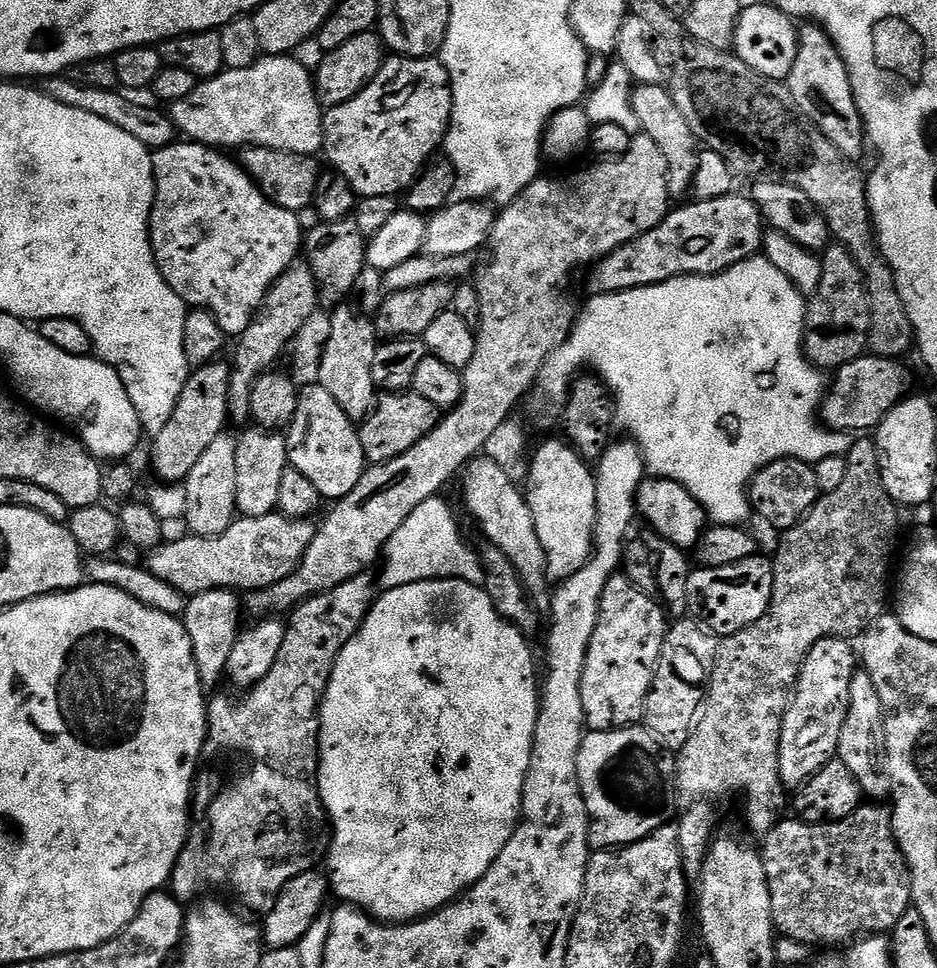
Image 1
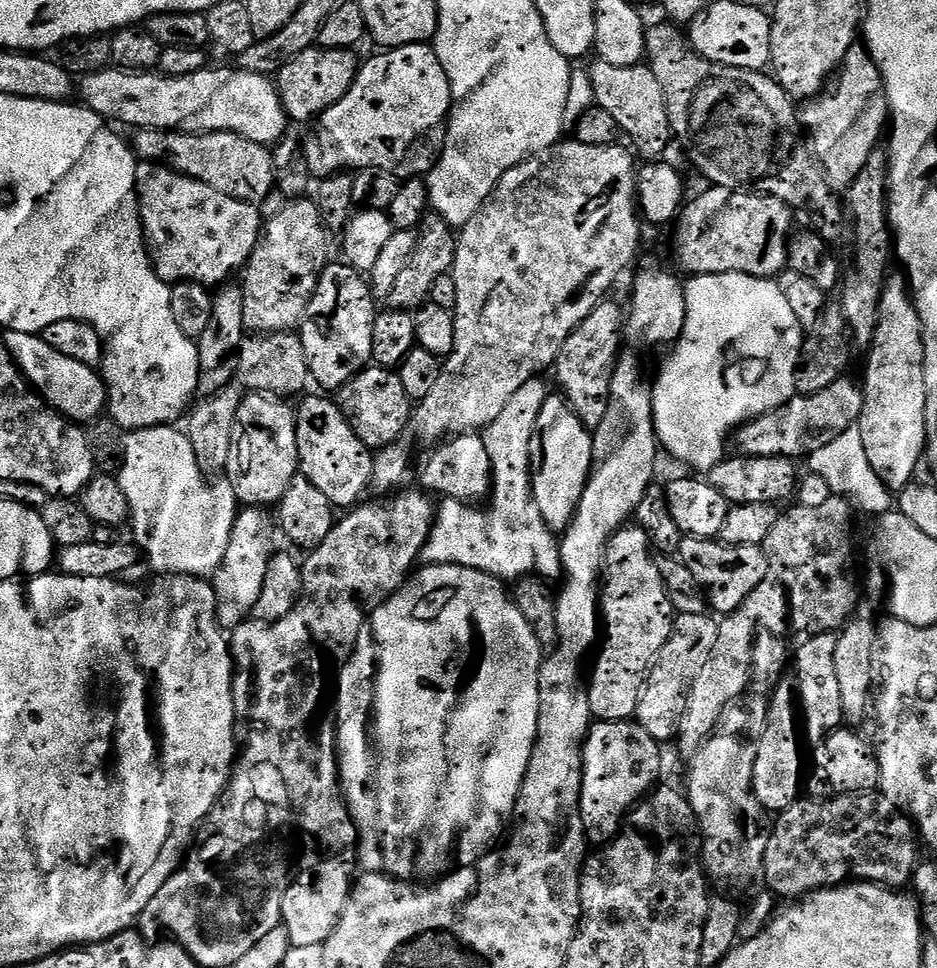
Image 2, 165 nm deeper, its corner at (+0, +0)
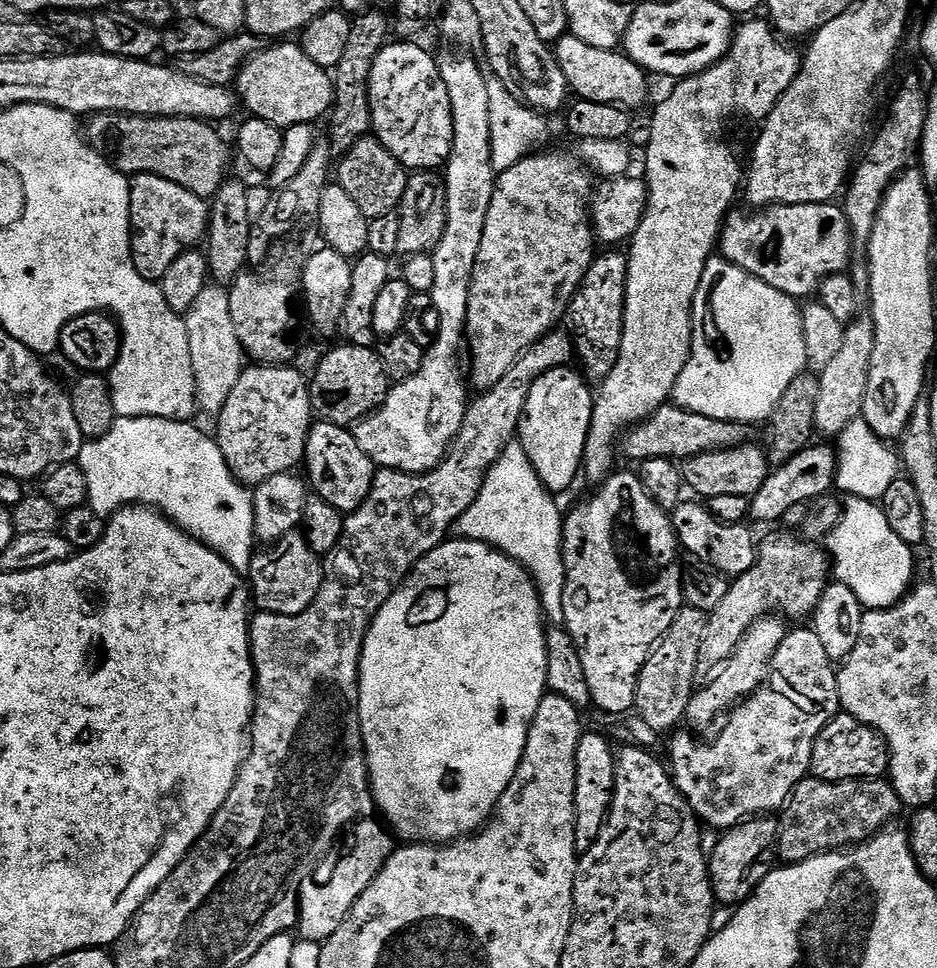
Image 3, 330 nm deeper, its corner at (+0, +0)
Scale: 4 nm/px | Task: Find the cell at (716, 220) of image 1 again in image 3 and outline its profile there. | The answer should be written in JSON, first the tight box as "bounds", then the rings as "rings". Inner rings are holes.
{"bounds":[718,203,854,298],"rings":[[[835,203],[773,204],[761,207],[759,210],[752,210],[749,216],[744,212],[735,212],[733,211],[725,219],[724,226],[720,230],[718,248],[723,259],[737,264],[751,276],[758,277],[762,282],[774,286],[774,290],[787,296],[793,298],[815,297],[820,291],[820,284],[826,278],[841,275],[854,259],[852,231],[844,216],[843,207],[837,206]]]}

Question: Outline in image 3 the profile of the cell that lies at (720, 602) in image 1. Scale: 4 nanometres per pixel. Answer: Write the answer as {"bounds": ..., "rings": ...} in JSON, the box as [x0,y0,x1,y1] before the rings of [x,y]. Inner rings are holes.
{"bounds":[670,499,758,578],"rings":[[[685,499],[670,513],[679,547],[683,551],[685,548],[689,557],[700,560],[722,576],[738,578],[746,574],[746,570],[754,566],[758,551],[757,537],[752,537],[749,525],[722,522],[713,514],[711,507],[704,505],[703,508],[702,505],[695,504],[700,502],[692,500]]]}

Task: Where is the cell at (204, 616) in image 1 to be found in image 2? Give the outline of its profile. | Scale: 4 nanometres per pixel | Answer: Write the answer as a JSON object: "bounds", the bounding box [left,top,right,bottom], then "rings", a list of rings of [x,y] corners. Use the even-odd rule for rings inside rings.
{"bounds":[214,506,274,630],"rings":[[[251,506],[241,507],[236,513],[234,530],[230,530],[230,546],[226,546],[226,558],[222,558],[222,566],[218,566],[214,577],[216,613],[220,627],[225,630],[236,628],[256,611],[258,597],[262,594],[262,582],[266,582],[266,566],[274,554],[274,516],[270,513]]]}

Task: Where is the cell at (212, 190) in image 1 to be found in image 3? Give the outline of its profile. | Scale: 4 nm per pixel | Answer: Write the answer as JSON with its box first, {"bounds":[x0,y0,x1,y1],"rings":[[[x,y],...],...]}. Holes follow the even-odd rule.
{"bounds":[130,174,210,280],"rings":[[[154,174],[131,177],[130,214],[132,215],[132,257],[138,274],[147,280],[159,280],[170,270],[170,262],[178,254],[195,249],[208,230],[210,204],[205,197],[190,194],[166,178]]]}

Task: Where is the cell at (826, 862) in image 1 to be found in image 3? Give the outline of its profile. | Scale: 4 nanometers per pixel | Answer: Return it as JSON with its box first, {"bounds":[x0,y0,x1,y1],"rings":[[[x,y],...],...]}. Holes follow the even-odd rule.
{"bounds":[776,778,902,864],"rings":[[[805,778],[778,816],[780,833],[776,850],[779,859],[784,864],[797,864],[824,852],[839,852],[863,844],[876,833],[885,831],[900,808],[902,801],[896,787],[884,778],[838,782]]]}

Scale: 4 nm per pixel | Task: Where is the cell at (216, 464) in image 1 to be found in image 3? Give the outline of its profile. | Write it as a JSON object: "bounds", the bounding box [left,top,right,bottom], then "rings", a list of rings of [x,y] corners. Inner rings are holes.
{"bounds":[184,286,246,414],"rings":[[[209,286],[198,294],[197,301],[184,316],[184,325],[190,338],[190,358],[196,383],[196,402],[201,413],[218,414],[226,406],[226,398],[242,378],[246,357],[242,342],[238,342],[238,330],[234,330],[234,318],[230,318],[228,288]]]}

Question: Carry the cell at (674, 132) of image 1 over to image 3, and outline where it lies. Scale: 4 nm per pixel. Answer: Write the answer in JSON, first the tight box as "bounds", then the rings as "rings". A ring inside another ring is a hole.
{"bounds":[554,34,649,110],"rings":[[[571,34],[557,40],[554,51],[558,66],[562,66],[562,74],[566,74],[569,89],[579,99],[618,104],[629,110],[640,108],[647,102],[649,73],[639,68],[623,51],[598,50],[598,46],[586,46],[582,38],[574,38]]]}

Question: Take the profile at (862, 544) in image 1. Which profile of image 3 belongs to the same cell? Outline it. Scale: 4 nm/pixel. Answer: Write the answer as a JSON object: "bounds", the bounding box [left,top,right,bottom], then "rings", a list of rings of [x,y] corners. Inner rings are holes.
{"bounds":[697,531,830,677],"rings":[[[779,531],[759,541],[754,566],[729,583],[726,598],[722,598],[722,603],[708,613],[706,634],[698,650],[697,677],[711,677],[732,657],[746,632],[762,617],[779,614],[784,618],[793,616],[796,622],[800,622],[803,616],[805,619],[815,612],[830,583],[827,551],[819,543],[803,539],[791,531]]]}

